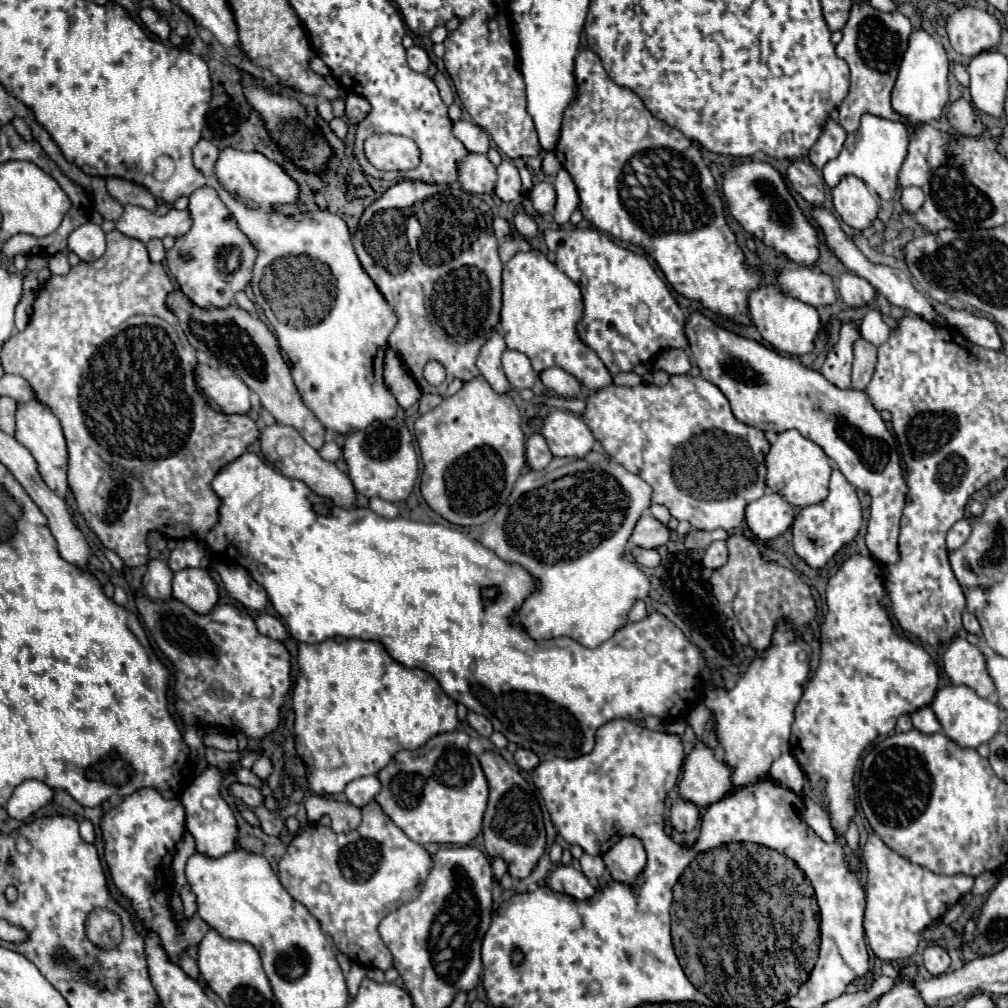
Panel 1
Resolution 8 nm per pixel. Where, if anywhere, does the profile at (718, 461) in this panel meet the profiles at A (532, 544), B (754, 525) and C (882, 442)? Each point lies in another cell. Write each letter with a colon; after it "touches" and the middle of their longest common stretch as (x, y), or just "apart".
A: touches (632, 473)
B: touches (748, 504)
C: touches (730, 406)

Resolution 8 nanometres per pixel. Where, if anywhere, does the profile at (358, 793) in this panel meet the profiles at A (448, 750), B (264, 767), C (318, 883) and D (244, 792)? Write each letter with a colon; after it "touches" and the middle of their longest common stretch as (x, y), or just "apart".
A: touches (380, 786)
B: apart
C: touches (366, 804)
D: apart

